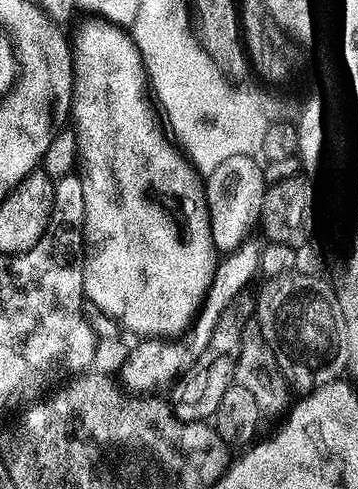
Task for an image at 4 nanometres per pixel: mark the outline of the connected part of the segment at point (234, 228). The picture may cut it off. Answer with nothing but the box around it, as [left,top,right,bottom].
[204,157,264,252]

